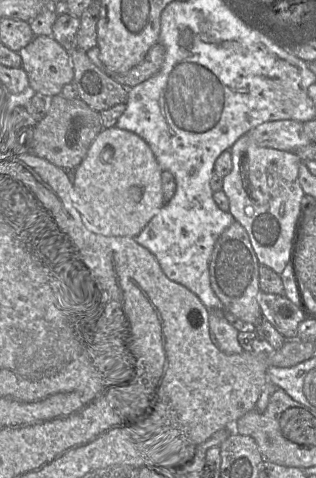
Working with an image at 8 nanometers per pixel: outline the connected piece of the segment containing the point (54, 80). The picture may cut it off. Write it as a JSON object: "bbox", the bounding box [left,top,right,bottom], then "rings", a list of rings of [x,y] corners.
{"bbox":[18,36,73,97],"rings":[[[35,36],[18,53],[22,58],[21,67],[28,75],[29,92],[53,97],[73,81],[70,52],[52,36]]]}

